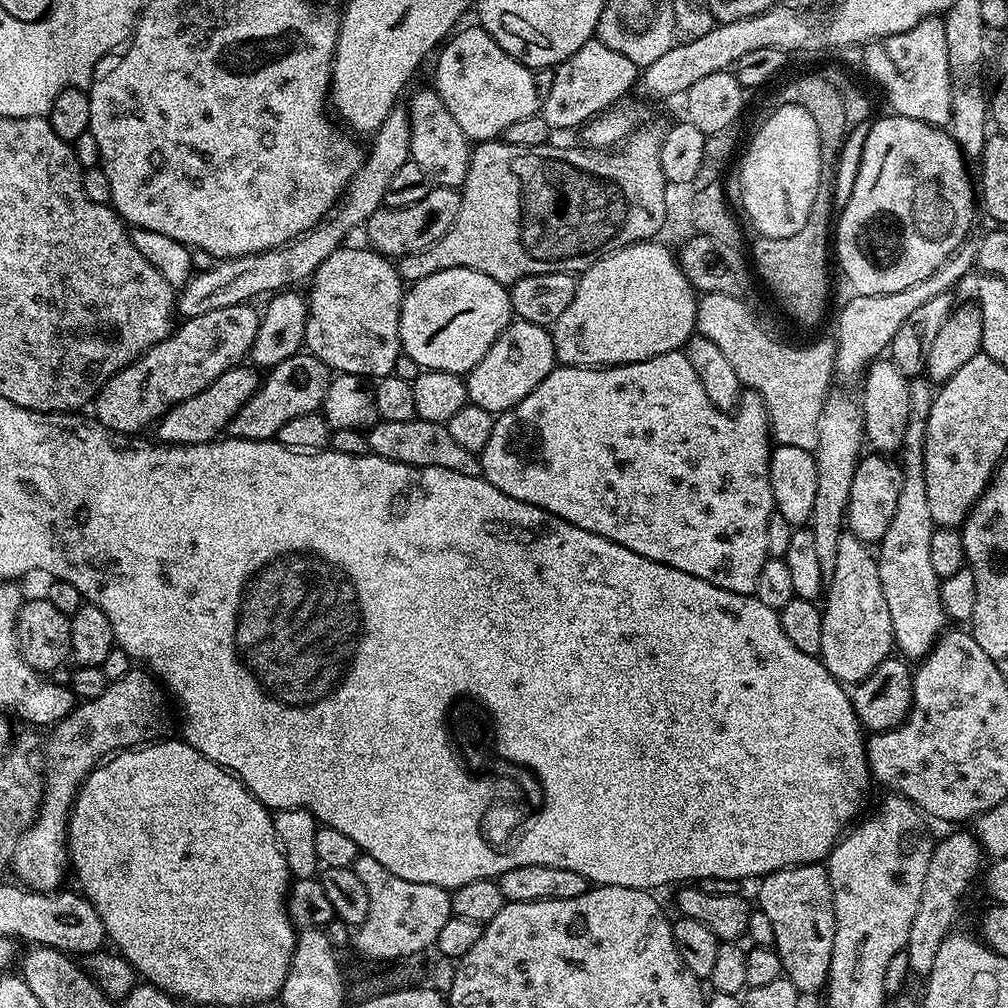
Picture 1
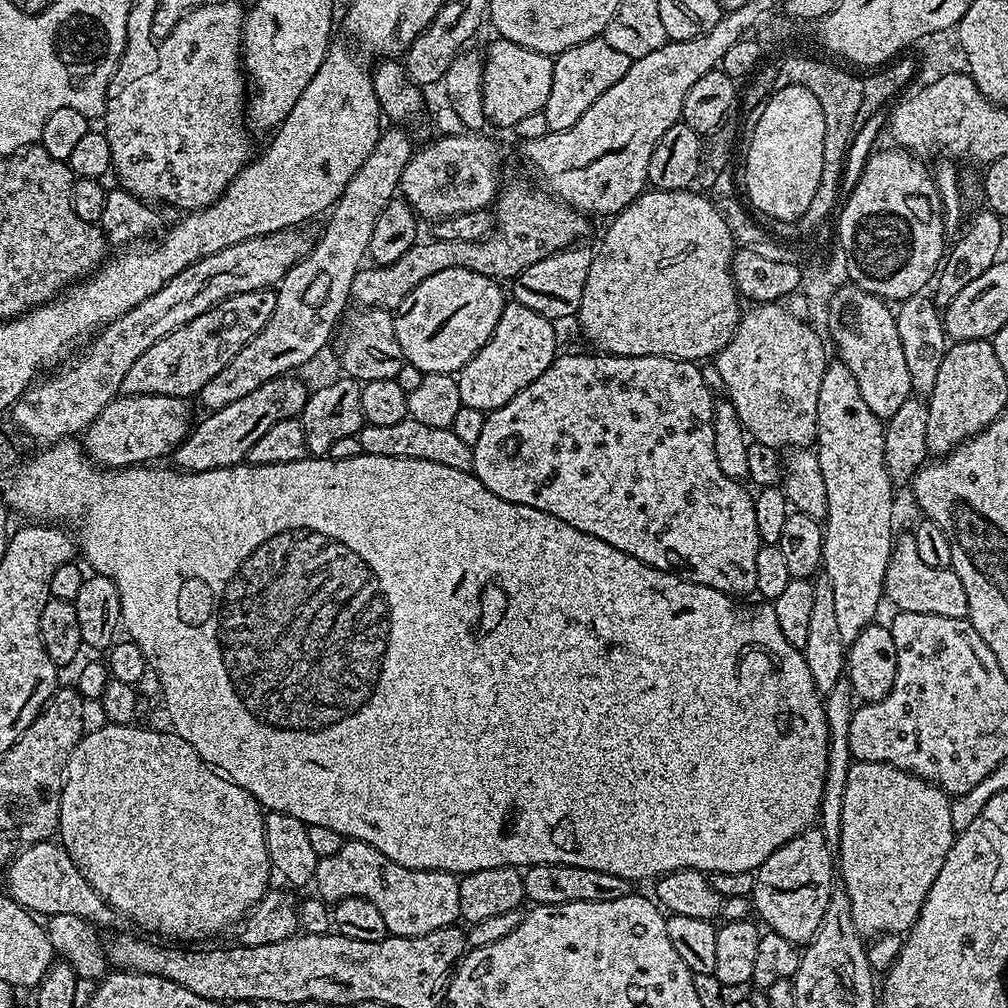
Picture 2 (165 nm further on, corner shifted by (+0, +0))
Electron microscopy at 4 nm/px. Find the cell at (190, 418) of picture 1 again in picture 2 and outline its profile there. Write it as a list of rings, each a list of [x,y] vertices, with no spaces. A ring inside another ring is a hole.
[[[123,394],[111,400],[82,433],[82,444],[102,468],[135,468],[171,457],[194,427],[191,399],[162,394]]]

